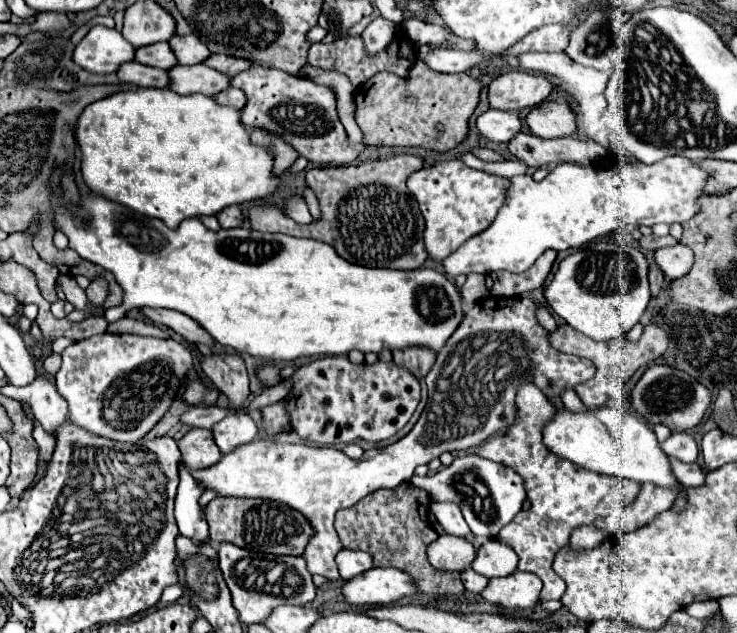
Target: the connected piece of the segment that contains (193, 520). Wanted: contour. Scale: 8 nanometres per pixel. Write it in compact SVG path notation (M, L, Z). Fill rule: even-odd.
M181 462L179 464L179 490L175 498L175 520L179 526L179 532L197 544L203 542L209 536L207 520L203 514L203 508L199 506L199 498L203 494L203 486L195 482L189 468Z

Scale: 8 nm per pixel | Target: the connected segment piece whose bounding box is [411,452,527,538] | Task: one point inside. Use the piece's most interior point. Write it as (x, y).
(490, 496)

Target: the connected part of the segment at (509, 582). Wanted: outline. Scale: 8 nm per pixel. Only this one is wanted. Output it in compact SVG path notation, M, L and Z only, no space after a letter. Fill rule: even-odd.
M517 570L515 574L489 580L481 596L495 606L523 610L523 608L533 608L539 602L539 592L541 592L541 580L531 572Z

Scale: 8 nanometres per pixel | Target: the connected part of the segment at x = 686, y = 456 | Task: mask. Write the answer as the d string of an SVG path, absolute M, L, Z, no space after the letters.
M673 432L665 442L661 442L661 448L667 456L673 456L681 462L697 462L699 448L695 440L685 432Z

